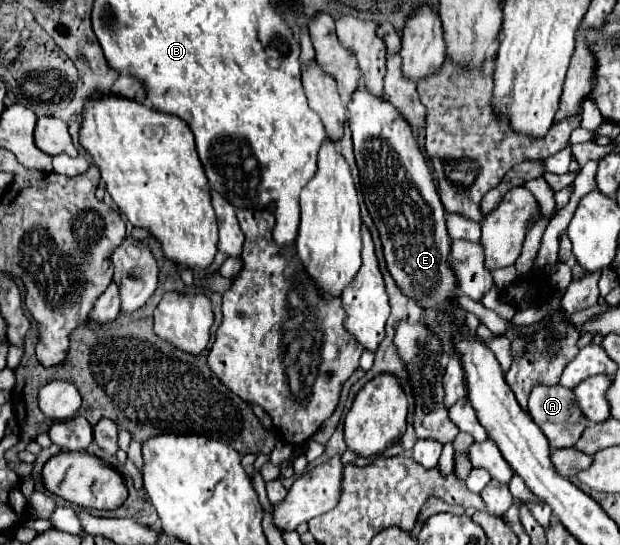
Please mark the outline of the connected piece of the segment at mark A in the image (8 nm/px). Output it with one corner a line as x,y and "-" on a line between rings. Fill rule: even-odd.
556,384
556,386
536,386
528,398
528,412
534,418
534,422
538,424
538,428
544,432
544,436
550,442
552,450
558,448
572,448
578,438
582,436
584,428
588,426
588,418
584,418
584,414
580,414
580,410
576,410
576,400
572,390

